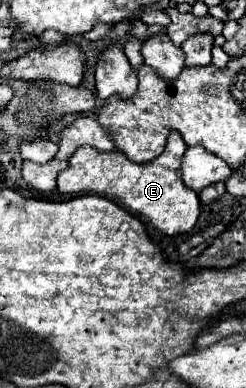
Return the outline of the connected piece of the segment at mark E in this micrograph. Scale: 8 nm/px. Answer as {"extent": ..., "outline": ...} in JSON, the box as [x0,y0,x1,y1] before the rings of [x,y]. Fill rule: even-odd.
{"extent":[57,133,201,235],"outline":[[[169,133],[169,143],[165,151],[151,163],[133,163],[121,151],[101,153],[93,147],[79,147],[69,159],[69,167],[59,173],[57,189],[67,195],[95,193],[117,201],[127,211],[145,217],[157,231],[165,235],[189,233],[201,213],[199,197],[195,191],[187,189],[181,179],[181,159],[185,155],[185,141],[179,133]]]}

